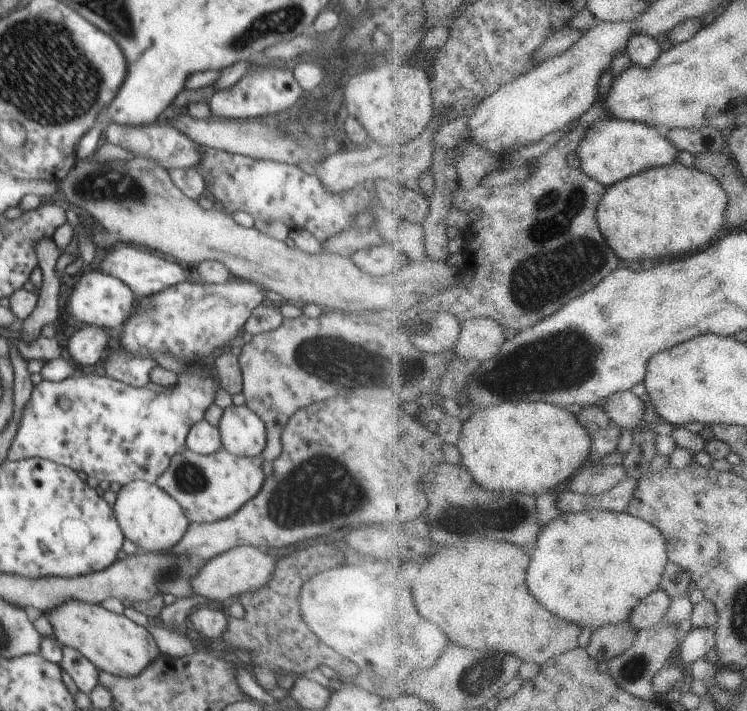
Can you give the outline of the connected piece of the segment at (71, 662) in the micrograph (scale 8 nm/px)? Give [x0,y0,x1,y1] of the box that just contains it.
[59,646,98,695]

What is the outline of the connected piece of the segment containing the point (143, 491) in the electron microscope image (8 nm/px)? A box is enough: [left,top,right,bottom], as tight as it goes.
[112,480,190,551]

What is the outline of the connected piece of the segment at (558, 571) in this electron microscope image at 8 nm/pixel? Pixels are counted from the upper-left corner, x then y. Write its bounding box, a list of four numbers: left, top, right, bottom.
[529,509,671,632]

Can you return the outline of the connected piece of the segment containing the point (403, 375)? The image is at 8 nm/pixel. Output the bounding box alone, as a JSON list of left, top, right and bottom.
[239,310,459,466]

